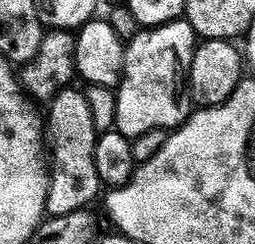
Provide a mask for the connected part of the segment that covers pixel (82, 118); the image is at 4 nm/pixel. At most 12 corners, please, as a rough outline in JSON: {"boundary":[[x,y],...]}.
{"boundary":[[59,91],[45,112],[47,216],[101,191],[86,94]]}

